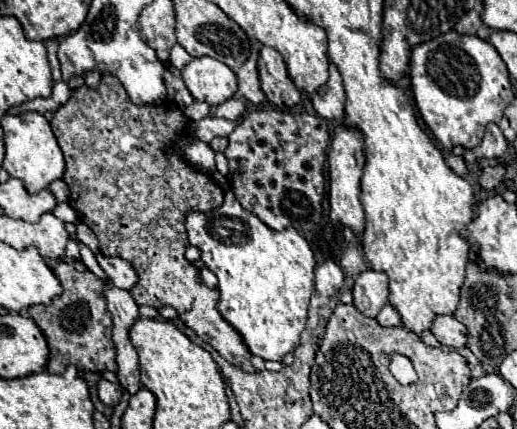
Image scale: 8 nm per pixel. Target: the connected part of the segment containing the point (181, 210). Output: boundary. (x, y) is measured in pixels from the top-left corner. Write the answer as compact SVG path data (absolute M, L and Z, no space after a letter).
M104 75L96 89L88 89L84 85L76 89L68 103L54 113L50 123L66 159L66 171L62 179L70 187L68 203L82 217L82 223L86 223L96 233L100 241L100 251L104 255L118 255L134 267L134 271L138 273L138 283L134 285L132 295L134 301L138 305L150 305L156 309L164 305L174 307L178 311L178 317L198 337L210 343L226 361L246 373L258 373L258 369L250 361L252 353L248 351L240 333L220 315L218 289L210 289L208 285L204 285L198 269L184 257L184 251L190 245L186 233L186 215L194 209L198 213L206 213L220 207L224 201L224 193L210 175L200 173L184 165L180 157L170 155L168 143L174 141L186 127L186 117L182 115L182 111L172 109L168 103L144 107L132 105L118 77Z

